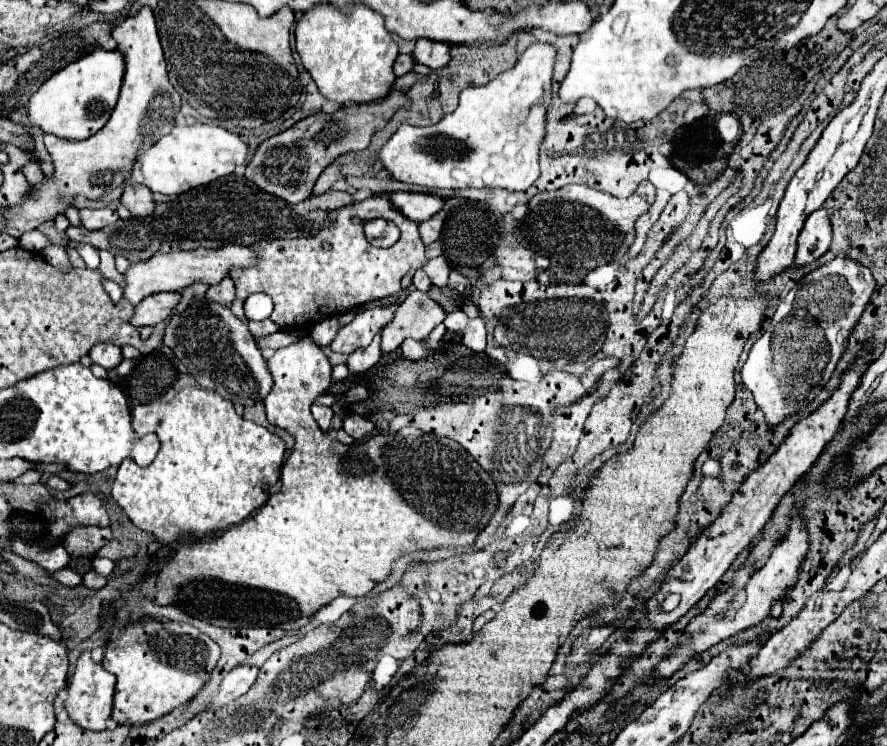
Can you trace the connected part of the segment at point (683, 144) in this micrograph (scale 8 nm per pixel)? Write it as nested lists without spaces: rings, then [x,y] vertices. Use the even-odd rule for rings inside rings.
[[[708,115],[684,129],[678,131],[678,135],[672,141],[674,151],[670,155],[670,161],[676,169],[680,169],[690,181],[698,183],[698,185],[708,185],[714,179],[718,179],[722,175],[722,171],[728,167],[728,153],[724,149],[724,141],[720,139],[718,131],[716,131],[716,123],[714,117]]]

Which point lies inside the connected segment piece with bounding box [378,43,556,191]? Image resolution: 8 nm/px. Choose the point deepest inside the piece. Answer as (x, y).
(493, 139)

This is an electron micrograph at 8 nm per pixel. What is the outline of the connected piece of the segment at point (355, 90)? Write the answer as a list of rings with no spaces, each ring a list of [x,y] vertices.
[[[316,5],[312,11],[306,11],[296,25],[296,51],[302,59],[302,65],[316,81],[320,93],[340,105],[380,101],[390,93],[396,81],[392,65],[398,57],[398,45],[384,29],[384,17],[366,5],[356,5],[350,15],[336,11],[332,5]]]

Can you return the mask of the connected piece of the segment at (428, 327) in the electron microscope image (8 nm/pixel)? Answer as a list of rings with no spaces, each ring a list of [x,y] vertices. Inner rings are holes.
[[[414,291],[398,305],[396,317],[382,329],[382,353],[392,353],[404,339],[426,339],[428,333],[444,321],[444,309],[428,297],[428,293]]]

